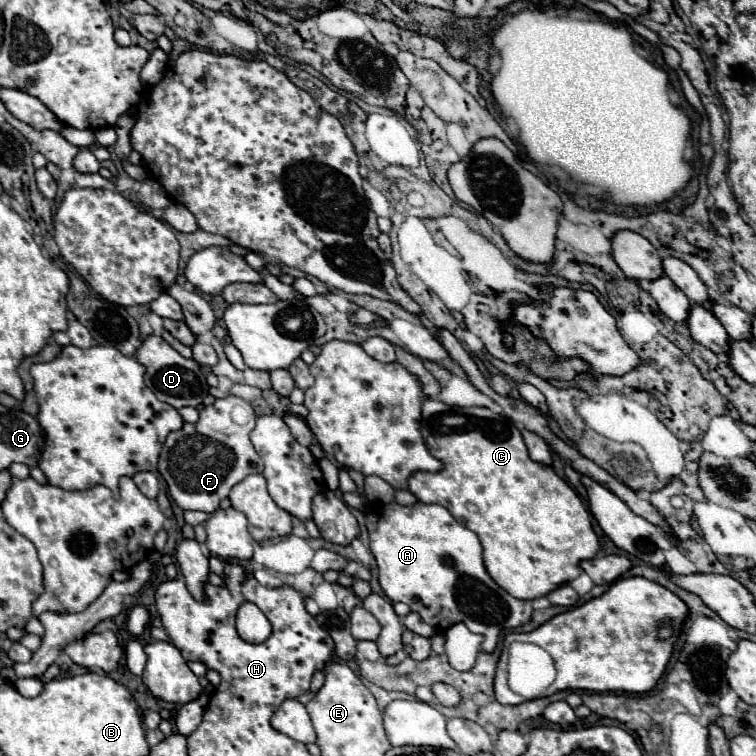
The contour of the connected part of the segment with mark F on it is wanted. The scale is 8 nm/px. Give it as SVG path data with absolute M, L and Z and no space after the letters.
M225 396L203 408L195 424L185 422L181 430L167 436L157 470L165 478L169 494L181 510L215 512L237 482L249 474L263 472L263 460L249 440L255 418L249 402L237 396Z

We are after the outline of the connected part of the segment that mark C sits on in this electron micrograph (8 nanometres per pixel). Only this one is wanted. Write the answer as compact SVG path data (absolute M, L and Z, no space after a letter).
M427 398L421 404L421 436L431 456L443 462L443 470L435 474L415 472L407 480L407 490L423 504L445 506L461 526L479 536L485 570L505 592L521 600L541 598L573 582L581 574L579 562L597 554L599 542L591 526L589 510L551 466L537 464L529 458L523 436L513 420L489 408L451 408L439 400Z

